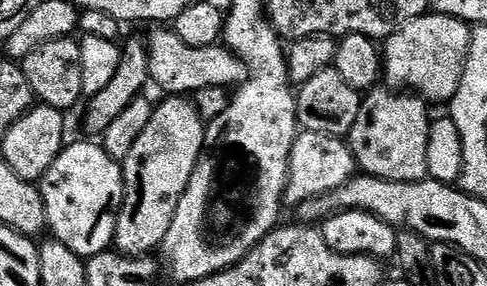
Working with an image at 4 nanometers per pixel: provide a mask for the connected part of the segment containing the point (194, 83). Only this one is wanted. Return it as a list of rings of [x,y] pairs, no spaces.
[[[153,29],[147,35],[149,49],[149,77],[173,97],[185,97],[199,89],[207,89],[207,85],[236,88],[245,82],[247,72],[244,63],[224,45],[195,49],[191,45],[183,45],[179,37],[171,29]]]

